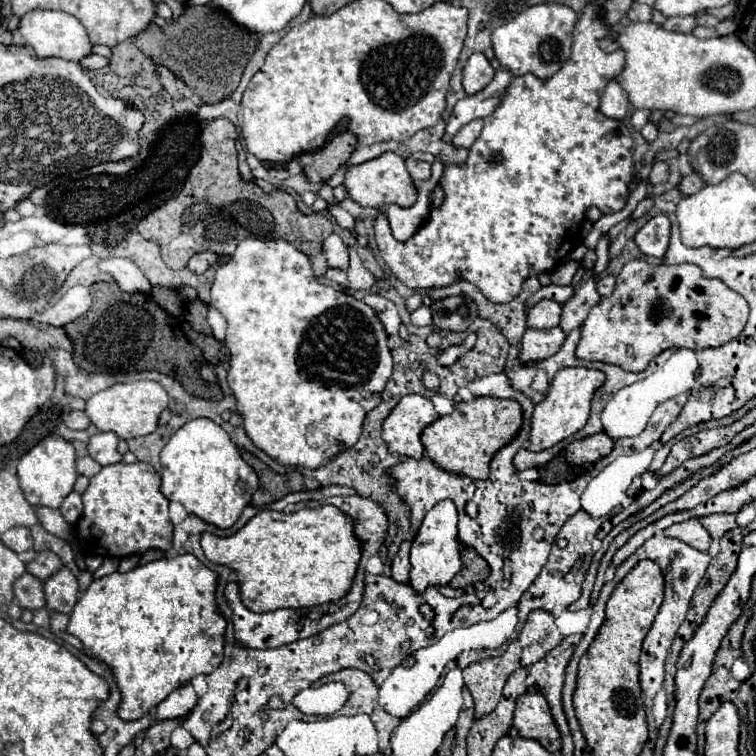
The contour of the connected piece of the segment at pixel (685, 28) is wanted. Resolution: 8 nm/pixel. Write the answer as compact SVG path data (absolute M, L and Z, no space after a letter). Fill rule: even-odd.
M674 16L664 22L666 30L674 32L692 32L696 28L696 18L694 16Z

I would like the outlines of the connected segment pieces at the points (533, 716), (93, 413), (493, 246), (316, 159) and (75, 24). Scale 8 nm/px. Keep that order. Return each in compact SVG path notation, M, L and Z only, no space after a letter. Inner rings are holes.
M526 692L516 700L512 724L522 738L538 740L548 752L558 752L562 746L548 702L540 692Z
M140 380L140 382L126 382L126 384L114 384L106 390L96 392L86 402L86 414L90 422L102 430L102 432L116 432L120 438L130 440L138 436L146 436L158 428L158 414L168 406L166 390L152 380Z
M592 2L588 4L584 10L582 10L582 16L580 20L576 22L574 26L574 42L572 42L572 56L568 58L568 62L564 62L564 66L548 80L540 80L536 78L534 74L524 74L524 76L518 76L512 80L512 84L508 86L508 92L504 96L504 100L500 102L500 106L484 118L484 128L480 132L480 136L476 138L476 142L470 146L468 151L468 160L466 164L444 164L444 172L438 180L438 184L442 186L444 190L444 200L440 206L432 206L430 208L430 214L426 218L426 222L414 232L414 236L410 236L406 242L398 242L394 236L392 236L392 230L390 230L390 224L388 224L388 218L386 218L386 210L384 208L378 208L378 214L374 218L374 232L376 232L376 244L380 248L380 254L386 262L386 266L390 268L390 272L402 282L406 284L408 288L412 290L428 290L428 288L440 288L440 286L450 286L454 282L460 282L460 280L466 280L466 282L472 282L480 288L480 292L490 300L490 302L496 302L496 304L504 304L504 302L510 302L512 298L516 298L522 290L522 284L526 278L532 278L532 276L538 276L538 274L550 274L558 264L562 264L568 256L568 246L572 246L572 250L578 246L578 236L580 236L580 228L582 228L582 222L586 218L586 210L596 206L602 214L612 214L612 212L618 212L624 208L626 200L628 200L628 182L632 180L632 138L630 138L630 130L628 126L622 122L622 120L612 120L612 118L606 118L604 114L600 114L600 102L598 102L598 94L602 94L604 86L608 84L610 78L616 78L616 72L620 74L622 68L624 68L624 52L622 50L616 50L616 52L604 52L600 46L598 46L598 40L604 38L606 34L610 34L610 28L604 26L600 20L598 20L598 4ZM494 156L500 156L502 160L496 162Z
M344 132L334 136L324 148L298 156L298 164L302 166L302 174L308 182L326 182L338 166L348 162L354 148L356 136L352 132Z
M32 10L32 12L24 14L20 18L18 32L26 40L26 44L32 46L32 50L36 52L38 58L58 56L58 58L64 58L64 60L78 62L82 56L90 54L90 48L92 48L92 42L88 40L84 26L72 14L58 12L58 10Z

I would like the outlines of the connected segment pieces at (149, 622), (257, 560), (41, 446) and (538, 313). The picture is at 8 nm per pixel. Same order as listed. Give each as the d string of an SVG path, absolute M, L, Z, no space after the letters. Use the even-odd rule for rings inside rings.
M194 554L162 558L130 572L112 572L92 580L88 590L70 612L66 632L76 636L94 656L110 666L120 690L120 706L116 714L124 720L136 720L156 708L172 690L188 684L198 674L210 674L224 658L226 620L216 610L216 578Z
M336 506L302 508L292 514L276 510L260 510L246 526L230 536L216 536L204 532L200 538L206 558L214 564L228 566L238 574L238 590L242 604L252 612L274 612L280 608L312 608L340 600L348 594L352 578L360 562L360 542L352 532L352 518L340 514Z
M52 434L40 440L30 452L26 452L18 460L18 478L20 478L20 486L24 490L26 500L32 506L60 508L62 500L72 492L72 486L78 476L74 460L76 460L76 448L66 438Z
M542 300L528 312L528 328L554 328L560 322L562 306L554 300Z

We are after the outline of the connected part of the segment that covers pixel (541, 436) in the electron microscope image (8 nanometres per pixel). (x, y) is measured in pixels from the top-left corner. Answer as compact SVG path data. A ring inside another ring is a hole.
M588 368L558 370L552 380L550 392L540 404L536 404L536 410L532 414L532 430L530 430L526 450L542 452L562 442L564 438L574 436L580 428L584 428L584 422L588 420L590 414L590 400L602 384L604 384L604 374L598 370L588 370Z

